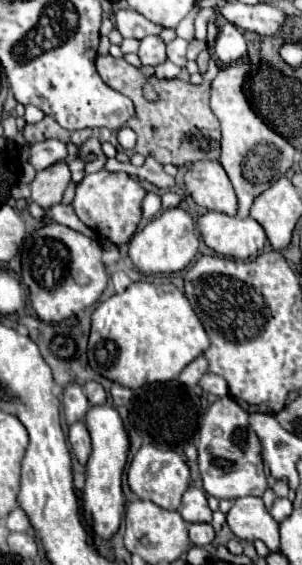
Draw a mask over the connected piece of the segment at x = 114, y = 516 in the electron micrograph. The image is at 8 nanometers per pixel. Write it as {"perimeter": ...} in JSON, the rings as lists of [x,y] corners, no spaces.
{"perimeter":[[[93,405],[87,411],[85,417],[87,431],[91,433],[93,441],[93,451],[87,461],[87,471],[85,471],[85,489],[83,489],[82,501],[86,513],[91,513],[93,519],[93,531],[101,539],[109,539],[121,525],[121,517],[125,513],[125,497],[121,491],[121,475],[123,467],[127,463],[127,453],[129,453],[129,437],[123,425],[121,415],[117,413],[115,407],[111,405]]]}

